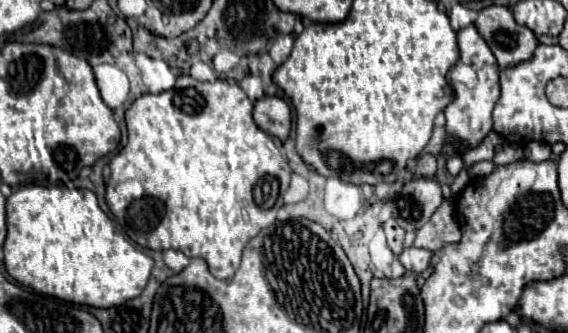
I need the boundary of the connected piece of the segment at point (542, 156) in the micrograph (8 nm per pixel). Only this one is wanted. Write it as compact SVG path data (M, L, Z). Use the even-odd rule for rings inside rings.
M529 142L525 146L525 158L531 160L531 162L543 162L551 156L551 146L545 144L545 142Z

